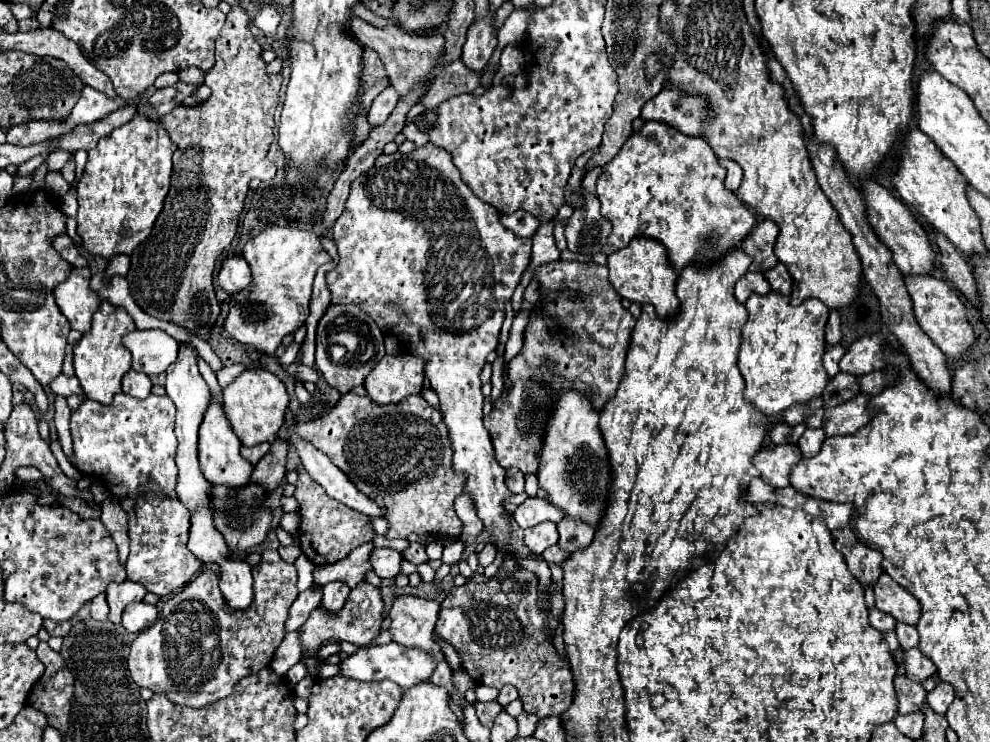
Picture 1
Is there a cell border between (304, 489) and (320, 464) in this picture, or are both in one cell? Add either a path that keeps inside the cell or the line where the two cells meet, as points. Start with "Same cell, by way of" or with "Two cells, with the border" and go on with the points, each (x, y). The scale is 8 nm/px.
Two cells, with the border (301, 464), (313, 477), (313, 480), (316, 480), (325, 488), (325, 492), (331, 498), (371, 518)

